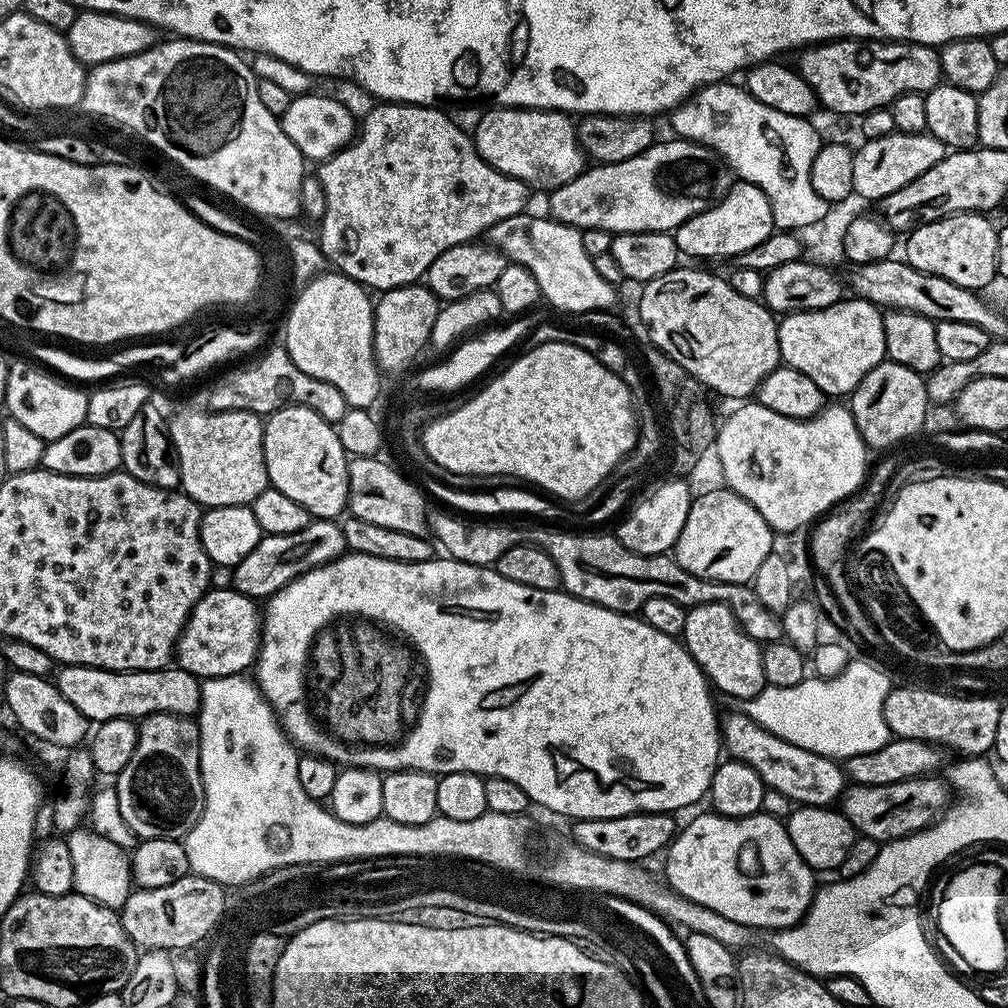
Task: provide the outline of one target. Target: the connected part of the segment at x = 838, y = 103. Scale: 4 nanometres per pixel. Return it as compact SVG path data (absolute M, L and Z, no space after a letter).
M830 40L803 49L799 56L799 74L814 90L819 107L829 108L840 116L859 118L866 112L889 107L902 94L923 94L934 90L942 82L939 51L926 44L883 40Z

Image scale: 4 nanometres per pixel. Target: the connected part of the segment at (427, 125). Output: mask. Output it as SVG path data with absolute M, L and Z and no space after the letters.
M380 102L375 106L377 108L370 109L365 120L359 121L358 131L352 143L319 165L318 175L326 198L326 214L318 222L318 228L320 228L318 245L327 263L335 271L356 280L368 290L374 290L374 288L387 290L417 283L427 273L430 262L434 262L434 258L438 258L438 254L442 254L442 250L450 250L450 246L475 241L477 238L483 237L490 226L502 222L502 218L510 218L525 211L529 207L527 204L530 189L518 178L510 178L496 168L491 168L477 152L469 133L467 136L450 117L443 116L439 112L441 110L439 107L422 104L394 104L391 102Z

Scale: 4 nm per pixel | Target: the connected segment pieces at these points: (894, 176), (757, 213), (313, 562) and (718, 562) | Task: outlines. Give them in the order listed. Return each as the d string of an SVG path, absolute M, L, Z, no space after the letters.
M894 131L882 138L864 140L861 145L861 148L857 147L854 152L854 186L852 191L857 197L860 195L862 199L872 200L872 202L879 202L882 198L894 194L894 190L902 190L902 186L914 182L914 178L926 174L926 170L930 170L930 166L938 166L938 162L942 162L942 158L946 154L945 146L942 142L938 142L938 138L923 132L906 134Z
M733 183L732 189L722 199L702 214L691 216L674 230L676 247L688 256L728 256L734 258L746 250L754 250L758 242L766 242L774 225L772 211L766 194L757 184Z
M313 519L294 534L261 535L258 546L232 569L232 585L237 592L253 598L267 598L294 582L302 574L321 568L344 555L344 535L336 520Z
M719 486L713 492L704 492L693 499L690 506L690 514L686 514L686 526L682 526L682 534L678 534L678 542L674 549L674 559L682 570L690 570L690 574L698 574L698 578L706 578L714 582L734 582L735 584L747 584L758 574L758 566L762 566L772 551L774 551L774 533L762 514L746 502L738 494L734 494L726 486Z

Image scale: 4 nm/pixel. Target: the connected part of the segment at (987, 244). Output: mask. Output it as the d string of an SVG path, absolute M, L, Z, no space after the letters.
M959 212L956 216L917 224L907 233L908 245L903 255L910 266L926 274L938 274L938 278L946 278L946 282L954 282L954 286L984 290L998 276L998 228L988 219L979 212Z

